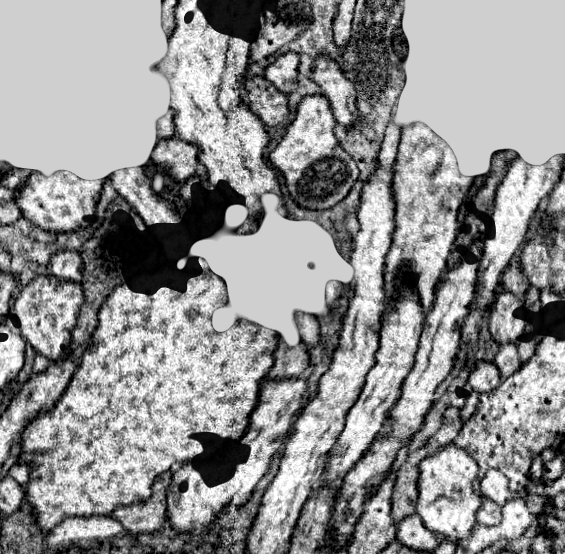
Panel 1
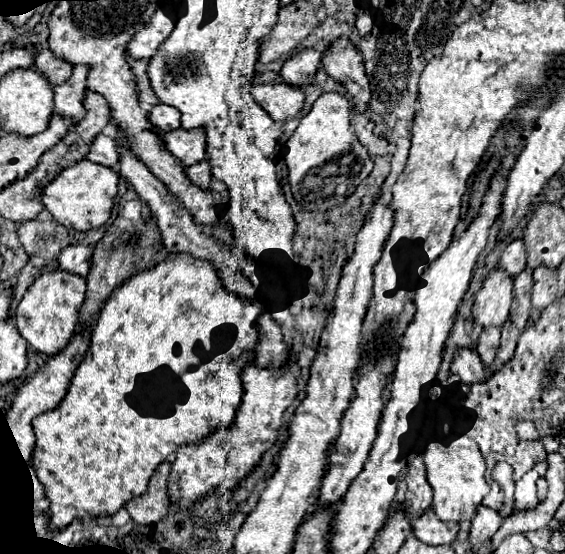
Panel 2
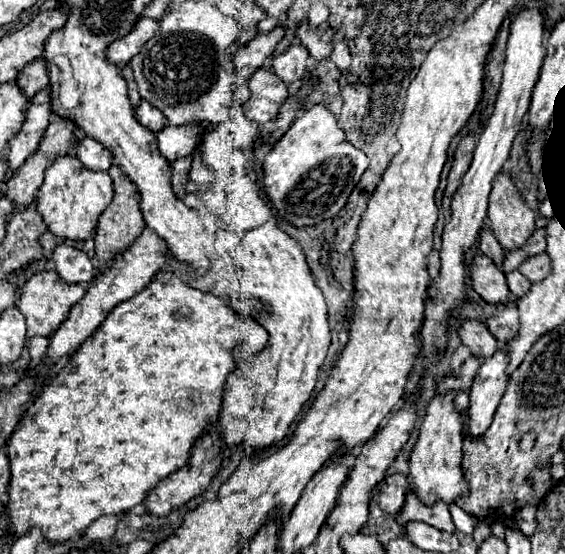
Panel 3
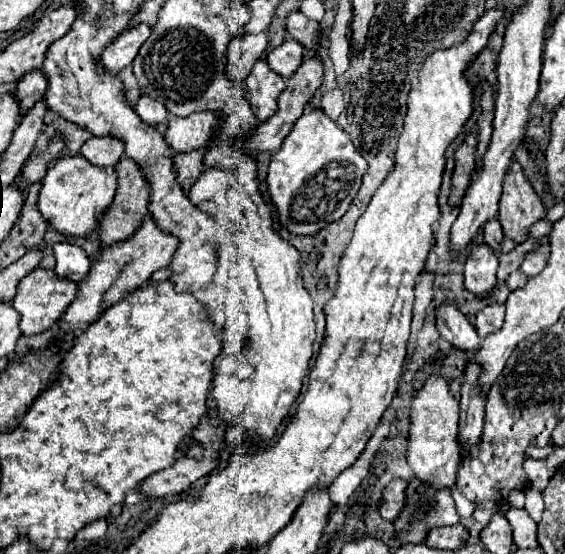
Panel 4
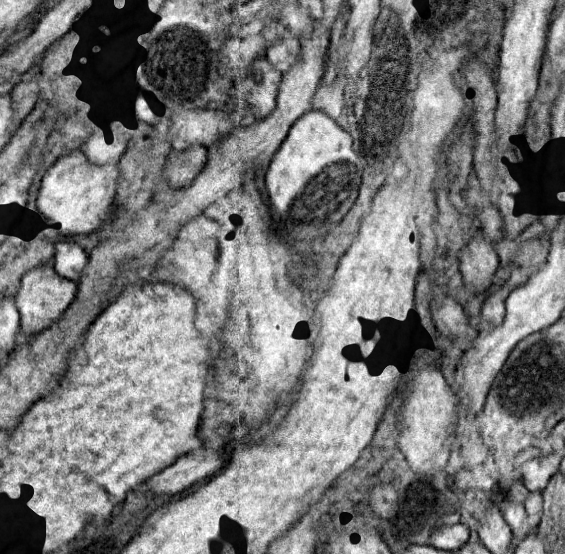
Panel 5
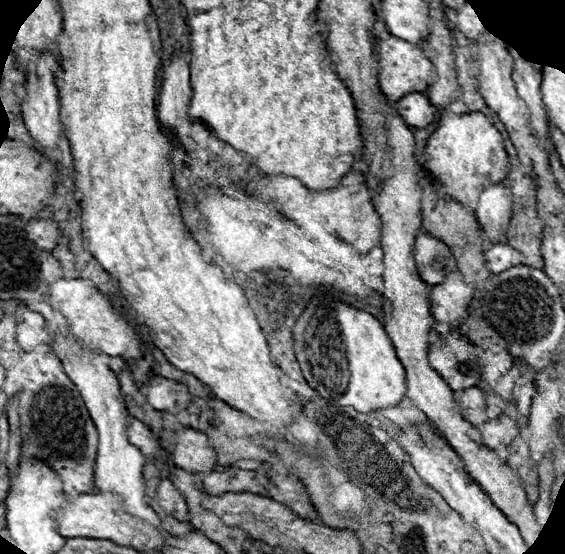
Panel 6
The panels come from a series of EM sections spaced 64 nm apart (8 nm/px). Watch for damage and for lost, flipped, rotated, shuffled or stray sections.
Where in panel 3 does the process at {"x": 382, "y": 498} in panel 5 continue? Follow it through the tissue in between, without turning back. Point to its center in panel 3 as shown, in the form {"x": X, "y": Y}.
{"x": 393, "y": 493}

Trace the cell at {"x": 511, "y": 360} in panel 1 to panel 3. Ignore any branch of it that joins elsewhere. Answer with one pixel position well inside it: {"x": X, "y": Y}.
{"x": 503, "y": 325}

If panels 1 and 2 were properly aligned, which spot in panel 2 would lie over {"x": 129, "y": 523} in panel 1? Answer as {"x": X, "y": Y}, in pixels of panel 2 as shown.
{"x": 135, "y": 516}

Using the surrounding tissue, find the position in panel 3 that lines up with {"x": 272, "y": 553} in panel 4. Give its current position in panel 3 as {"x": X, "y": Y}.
{"x": 276, "y": 552}

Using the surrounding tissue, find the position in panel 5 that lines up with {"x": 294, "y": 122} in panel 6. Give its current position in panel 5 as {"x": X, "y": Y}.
{"x": 148, "y": 354}

